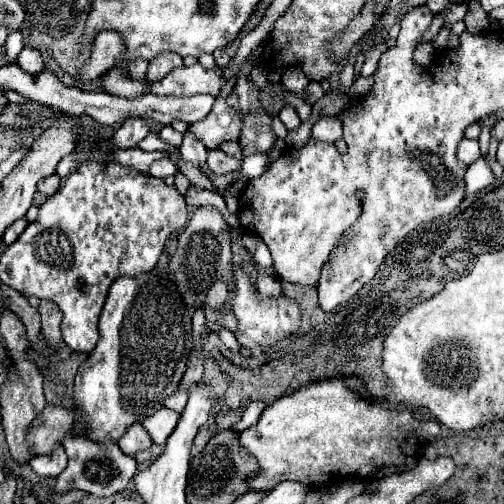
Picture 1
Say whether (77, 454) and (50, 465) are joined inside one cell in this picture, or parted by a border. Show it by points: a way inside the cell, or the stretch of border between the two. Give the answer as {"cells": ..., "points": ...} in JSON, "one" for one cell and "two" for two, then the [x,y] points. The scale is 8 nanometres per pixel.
{"cells":"two","points":[[55,479],[67,468],[67,454],[65,448],[62,445]]}

